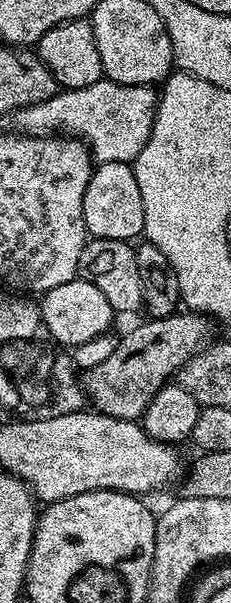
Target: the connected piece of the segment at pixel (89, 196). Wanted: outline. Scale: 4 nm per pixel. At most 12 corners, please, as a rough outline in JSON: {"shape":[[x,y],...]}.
{"shape":[[100,162],[85,188],[91,238],[131,242],[145,204],[129,162]]}

